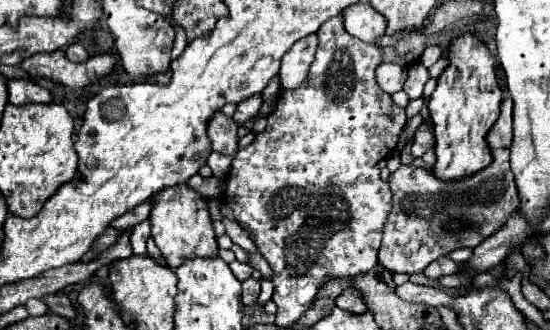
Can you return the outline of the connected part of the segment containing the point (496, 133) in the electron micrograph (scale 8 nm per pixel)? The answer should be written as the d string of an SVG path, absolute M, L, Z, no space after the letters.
M510 97L502 101L500 117L492 125L492 129L488 131L486 141L488 141L490 149L510 147L510 143L512 143L512 103L510 103Z

